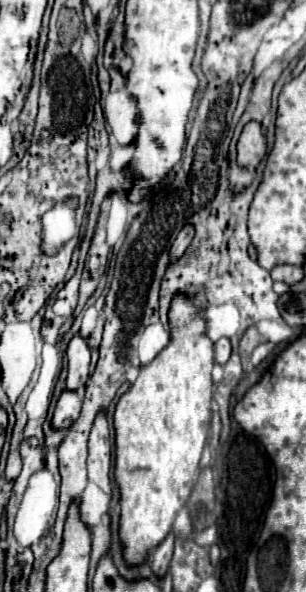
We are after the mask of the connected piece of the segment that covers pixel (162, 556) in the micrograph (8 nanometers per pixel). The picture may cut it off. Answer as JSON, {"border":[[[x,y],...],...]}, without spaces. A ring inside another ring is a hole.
{"border":[[[170,530],[170,534],[150,554],[150,566],[158,576],[166,574],[172,560],[172,550],[174,550],[174,532]]]}

